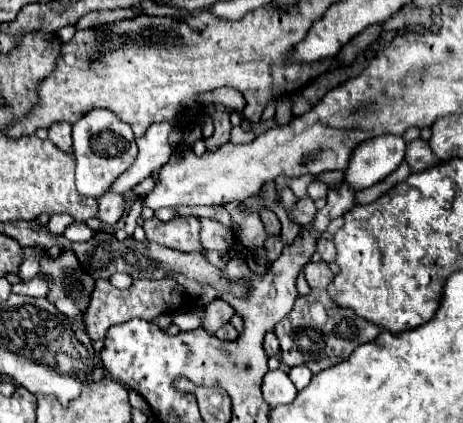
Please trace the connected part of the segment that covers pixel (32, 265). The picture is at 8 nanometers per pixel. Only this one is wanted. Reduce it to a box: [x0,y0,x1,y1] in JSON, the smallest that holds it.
[18,254,40,280]

